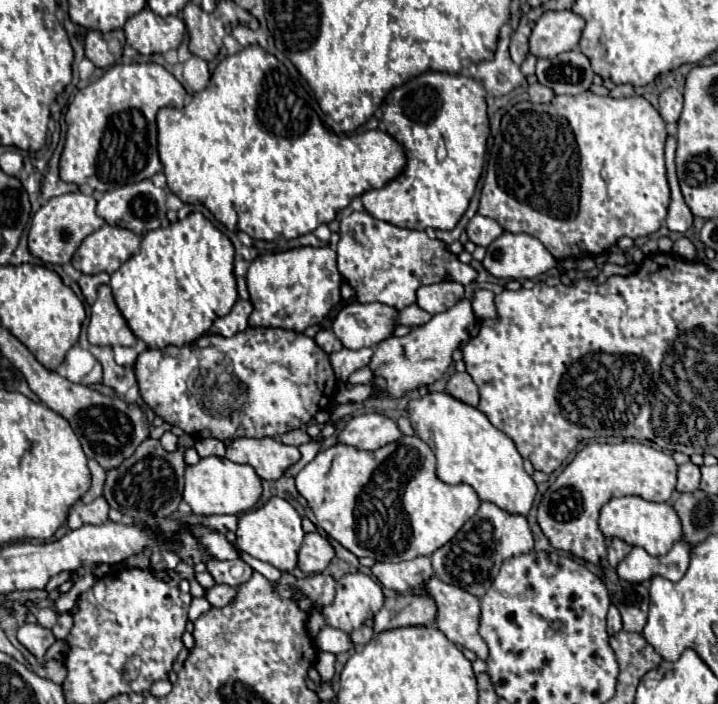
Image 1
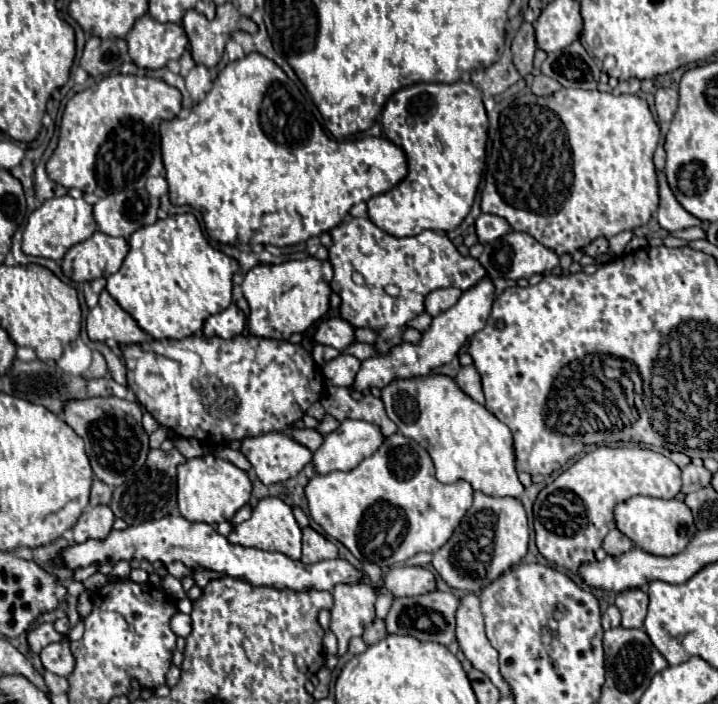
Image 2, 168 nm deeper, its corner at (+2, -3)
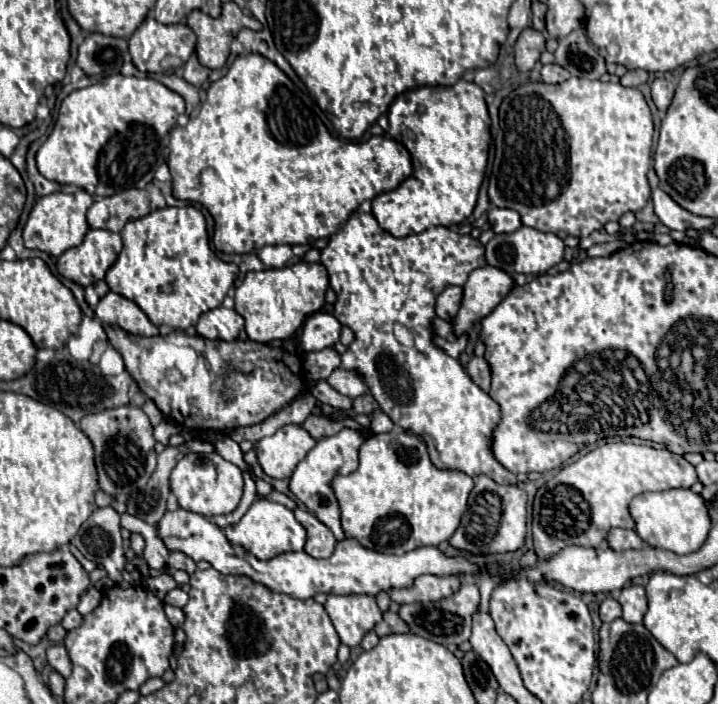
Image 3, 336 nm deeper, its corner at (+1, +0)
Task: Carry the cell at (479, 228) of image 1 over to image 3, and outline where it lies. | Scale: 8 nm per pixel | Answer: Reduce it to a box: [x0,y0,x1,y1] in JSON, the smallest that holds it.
[488,208,522,234]

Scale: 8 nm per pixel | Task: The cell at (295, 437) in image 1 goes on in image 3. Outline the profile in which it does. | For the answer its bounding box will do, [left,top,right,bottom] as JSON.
[302,414,370,440]

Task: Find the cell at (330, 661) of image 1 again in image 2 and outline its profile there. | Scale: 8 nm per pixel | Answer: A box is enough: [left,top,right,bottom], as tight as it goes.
[331,583,377,657]

